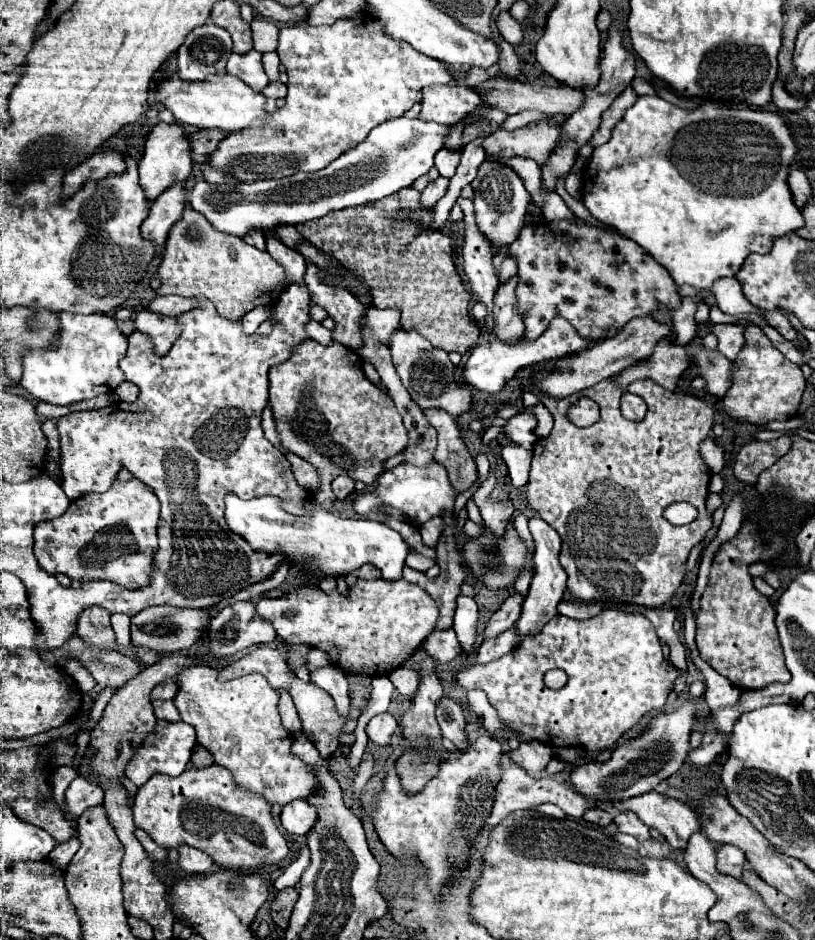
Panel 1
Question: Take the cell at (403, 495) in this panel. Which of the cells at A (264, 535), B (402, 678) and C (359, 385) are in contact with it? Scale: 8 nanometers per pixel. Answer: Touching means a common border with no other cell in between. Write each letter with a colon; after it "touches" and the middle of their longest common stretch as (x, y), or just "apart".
A: touches (369, 519)
B: apart
C: touches (376, 480)

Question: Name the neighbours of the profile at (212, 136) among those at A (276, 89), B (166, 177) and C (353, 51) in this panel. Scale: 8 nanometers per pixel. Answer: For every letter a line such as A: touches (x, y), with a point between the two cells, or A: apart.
A: apart
B: touches (191, 147)
C: touches (217, 147)

